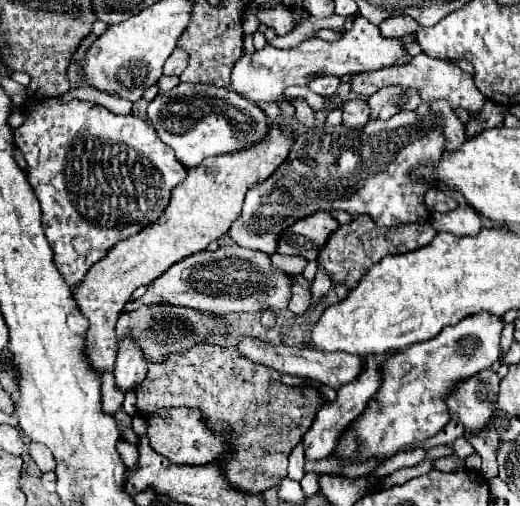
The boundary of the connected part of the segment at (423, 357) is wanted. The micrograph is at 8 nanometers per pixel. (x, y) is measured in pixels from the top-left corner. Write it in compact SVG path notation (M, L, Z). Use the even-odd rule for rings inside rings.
M482 311L482 313L476 313L476 315L470 315L470 317L462 319L456 325L450 325L450 327L442 329L440 335L436 335L436 339L416 343L416 345L408 347L406 351L396 351L382 367L382 387L380 387L380 391L370 399L366 411L342 433L340 441L336 443L336 453L344 459L350 459L350 461L354 461L354 459L364 461L364 459L374 457L374 455L392 457L392 455L396 455L398 451L404 451L408 445L412 445L416 441L424 441L428 437L434 437L450 421L444 397L448 397L452 387L458 381L462 381L470 375L476 375L482 369L490 369L490 365L494 361L498 361L502 329L504 329L504 319L502 317L488 315L488 313Z

